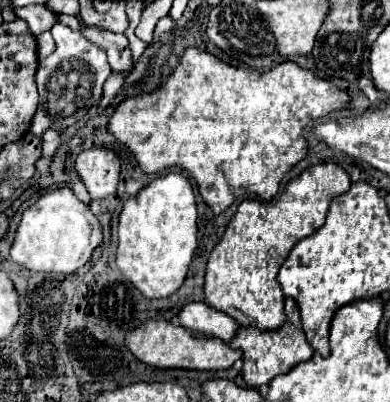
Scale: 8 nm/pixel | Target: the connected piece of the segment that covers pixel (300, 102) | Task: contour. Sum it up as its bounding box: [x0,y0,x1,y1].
[109,47,351,213]

